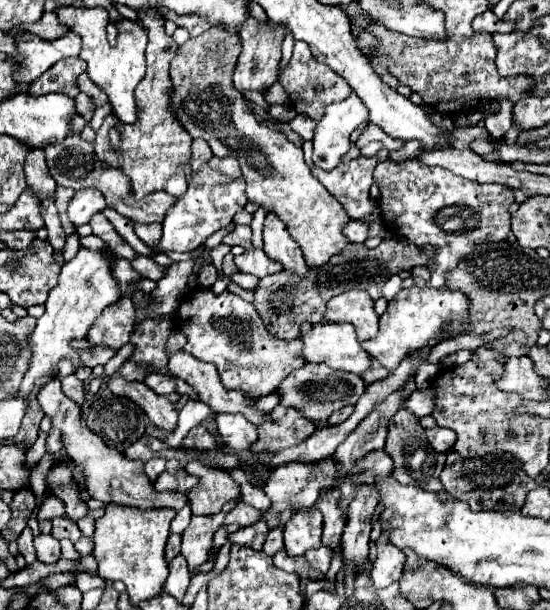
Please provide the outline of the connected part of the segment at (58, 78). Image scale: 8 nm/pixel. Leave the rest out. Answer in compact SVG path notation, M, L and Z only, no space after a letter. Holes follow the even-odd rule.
M66 58L60 60L58 64L54 64L54 68L50 68L48 72L44 72L36 82L30 84L28 94L32 96L44 96L44 94L66 94L70 98L78 96L78 86L76 86L76 78L86 72L86 62L82 58ZM46 84L50 84L50 88L46 88Z

